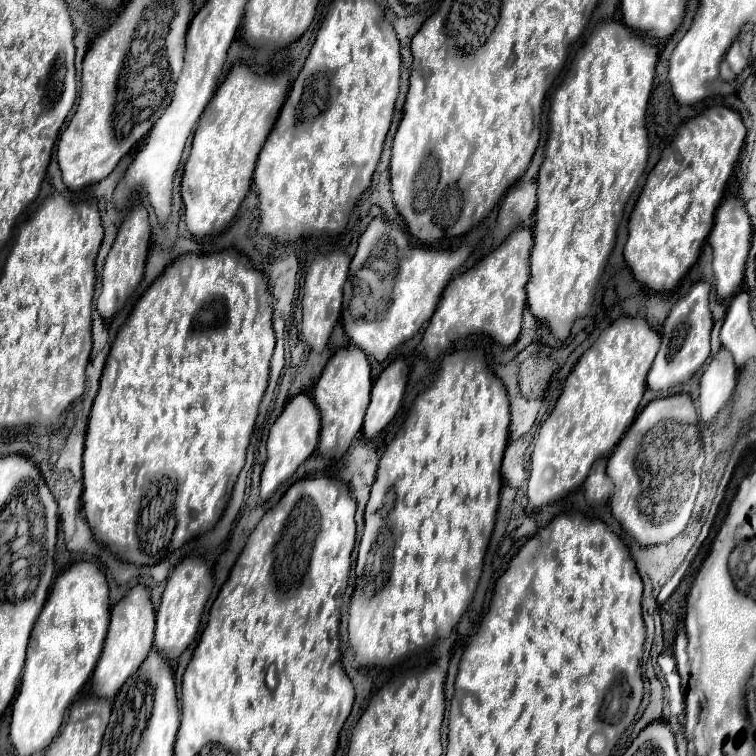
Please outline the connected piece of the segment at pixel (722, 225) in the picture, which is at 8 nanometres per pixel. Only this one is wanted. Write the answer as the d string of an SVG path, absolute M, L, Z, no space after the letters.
M734 196L722 200L722 204L718 206L716 216L714 216L712 232L708 236L708 242L714 250L712 270L714 270L714 278L716 278L716 294L722 300L732 298L734 292L738 290L738 286L742 284L744 262L746 262L748 250L750 250L750 238L752 238L752 224L750 224L750 216L744 210L744 202Z

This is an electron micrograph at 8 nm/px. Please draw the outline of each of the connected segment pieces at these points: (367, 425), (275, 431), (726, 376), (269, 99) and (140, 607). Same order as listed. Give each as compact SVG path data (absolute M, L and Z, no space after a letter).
M402 358L392 360L390 366L384 368L382 374L376 378L372 386L370 406L362 426L364 436L374 438L390 424L390 420L400 408L400 400L406 388L406 378L408 378L408 366Z
M306 394L294 396L286 404L286 408L282 410L282 414L278 416L278 420L274 422L268 434L268 442L266 442L268 458L266 458L266 464L262 470L262 482L260 482L262 500L268 500L278 490L278 486L284 484L296 472L296 468L314 452L318 444L318 432L320 432L320 412L316 404Z
M726 348L710 360L702 378L700 378L700 416L702 422L710 422L722 410L722 406L730 400L732 390L736 386L738 368L732 360L732 354Z
M236 62L230 68L198 120L192 150L182 174L180 192L186 210L184 222L190 234L216 234L232 222L240 202L250 190L258 152L278 118L288 88L290 76L286 72L258 78L242 62Z
M134 586L112 608L104 650L92 674L94 692L102 698L114 698L120 686L126 682L126 678L138 670L140 662L144 662L144 658L152 650L152 638L154 638L154 606L150 600L150 592L146 586Z

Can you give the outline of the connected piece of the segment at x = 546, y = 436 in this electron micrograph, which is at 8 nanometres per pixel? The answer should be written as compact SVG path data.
M620 316L580 356L564 382L552 414L538 430L528 478L528 500L532 506L550 504L582 486L592 464L614 450L636 418L646 390L646 374L658 348L660 336L644 318Z

